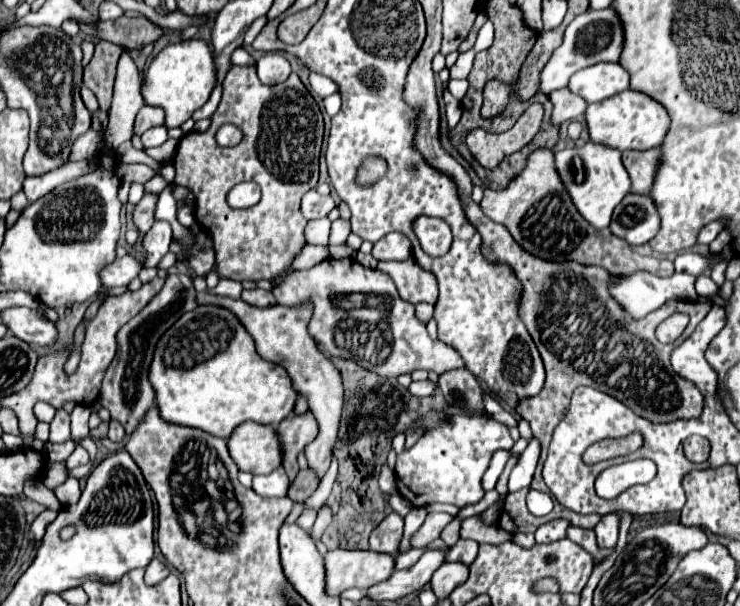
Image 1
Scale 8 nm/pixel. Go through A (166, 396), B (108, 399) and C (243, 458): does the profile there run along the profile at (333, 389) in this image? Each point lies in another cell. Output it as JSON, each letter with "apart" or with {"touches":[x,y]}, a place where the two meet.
{"A":{"touches":[254,343]},"B":{"touches":[195,299]},"C":"apart"}

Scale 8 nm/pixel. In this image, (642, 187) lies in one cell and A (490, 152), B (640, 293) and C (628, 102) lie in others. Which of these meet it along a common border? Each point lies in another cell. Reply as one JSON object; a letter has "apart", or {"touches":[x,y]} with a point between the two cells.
{"A":"apart","B":"apart","C":{"touches":[640,150]}}

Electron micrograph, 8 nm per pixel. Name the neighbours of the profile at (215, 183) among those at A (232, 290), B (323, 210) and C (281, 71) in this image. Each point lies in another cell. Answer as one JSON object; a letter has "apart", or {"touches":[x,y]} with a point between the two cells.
{"A":{"touches":[231,279]},"B":{"touches":[301,202]},"C":{"touches":[263,82]}}

